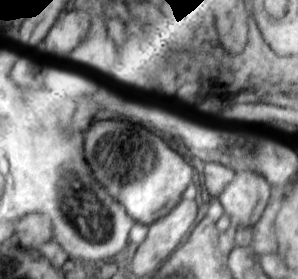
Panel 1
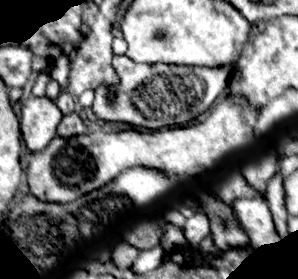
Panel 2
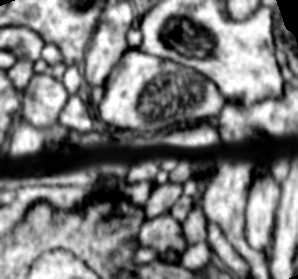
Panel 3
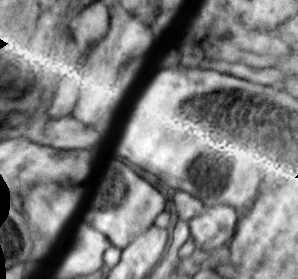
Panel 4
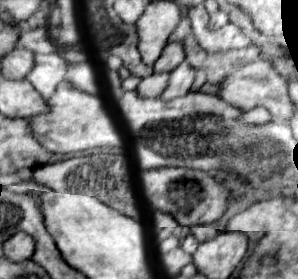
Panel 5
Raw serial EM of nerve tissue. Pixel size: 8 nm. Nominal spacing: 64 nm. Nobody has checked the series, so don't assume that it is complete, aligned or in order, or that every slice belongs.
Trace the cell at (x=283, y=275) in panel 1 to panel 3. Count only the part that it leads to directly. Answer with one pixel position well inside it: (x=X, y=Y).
(x=5, y=59)

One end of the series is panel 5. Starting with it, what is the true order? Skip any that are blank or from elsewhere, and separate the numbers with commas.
5, 2, 4, 3, 1

